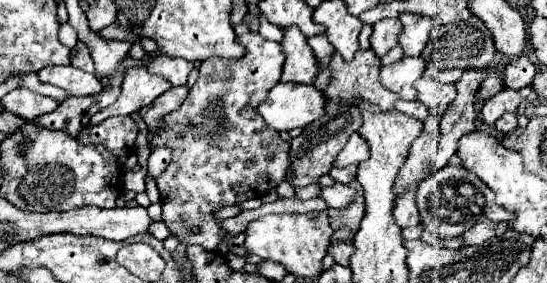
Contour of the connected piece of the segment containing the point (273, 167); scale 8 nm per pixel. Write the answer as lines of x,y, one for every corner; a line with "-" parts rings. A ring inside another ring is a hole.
249,31
237,41
247,49
245,59
211,59
211,65
201,63
199,79
191,87
187,99
177,111
165,117
163,133
153,139
153,145
167,145
173,149
169,167
157,177
163,219
169,221
169,231
179,237
183,245
201,245
205,251
215,251
217,243
223,239
213,211
265,195
285,179
289,167
289,143
283,143
279,133
269,129
255,113
271,87
279,83
285,53
279,43
267,41
259,33
-
215,99
225,107
227,129
221,137
213,121
203,115
207,105

